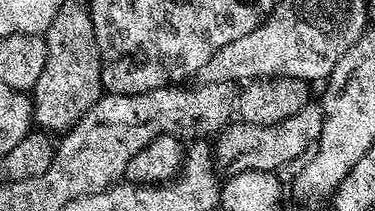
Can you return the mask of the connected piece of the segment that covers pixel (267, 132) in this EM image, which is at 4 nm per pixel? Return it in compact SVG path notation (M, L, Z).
M311 102L303 106L299 114L291 114L291 118L275 126L255 126L244 122L230 123L229 127L224 128L216 137L217 145L215 143L212 145L211 157L214 169L225 178L243 174L245 171L276 173L284 164L297 159L300 161L310 151L311 145L320 140L322 119L322 105Z

